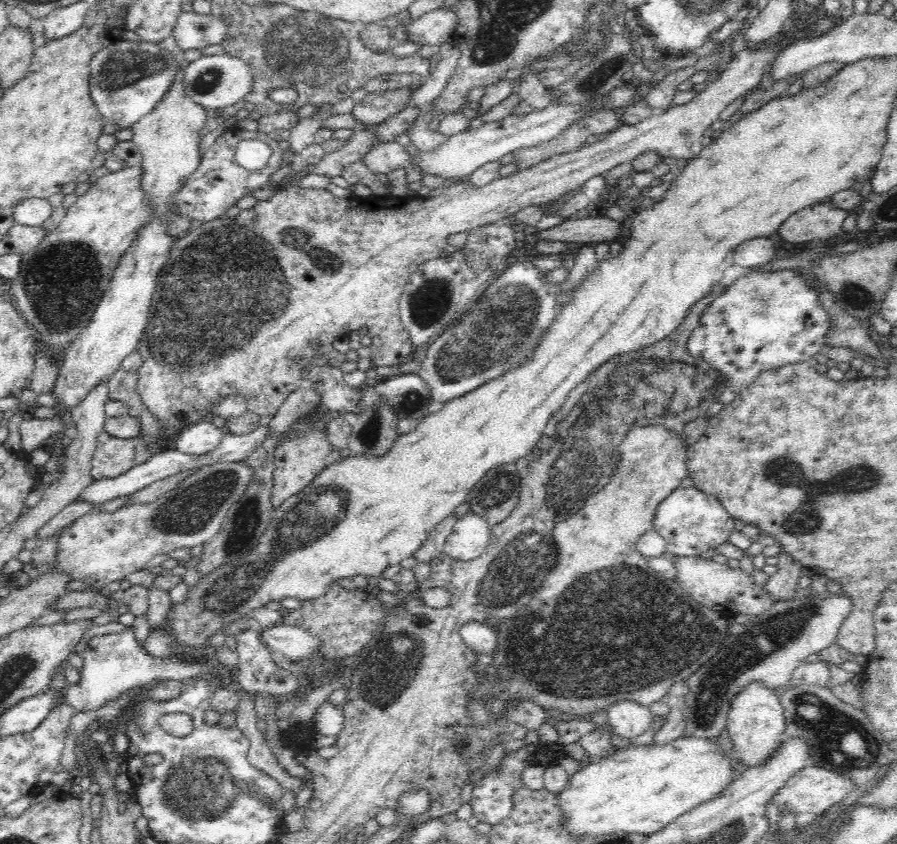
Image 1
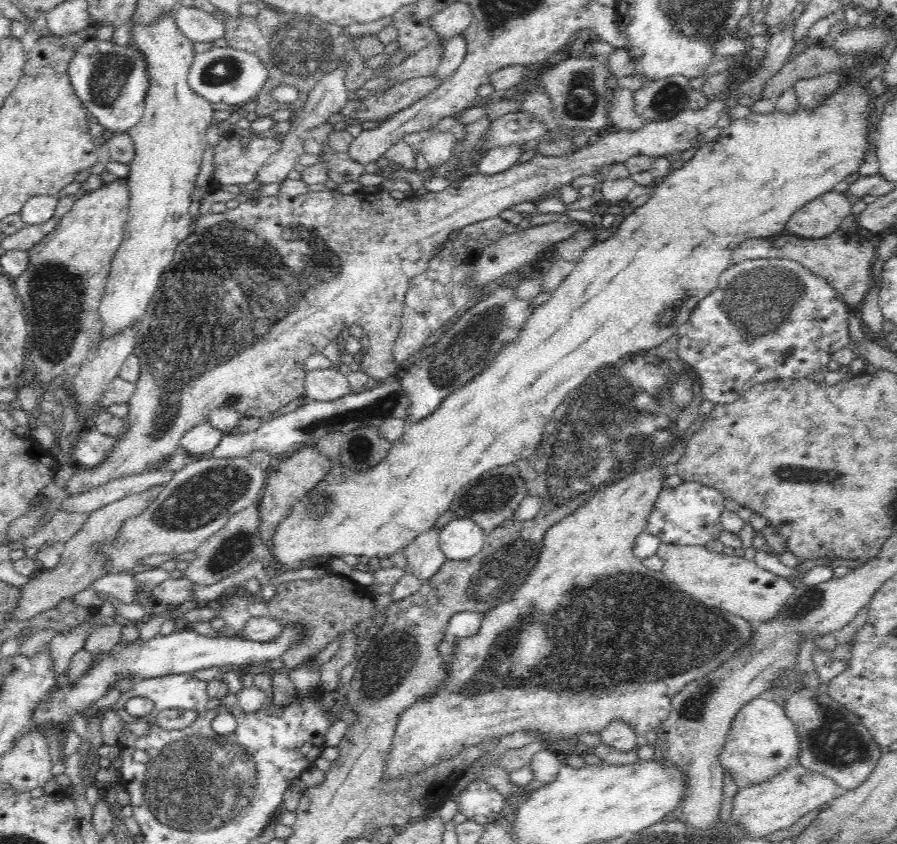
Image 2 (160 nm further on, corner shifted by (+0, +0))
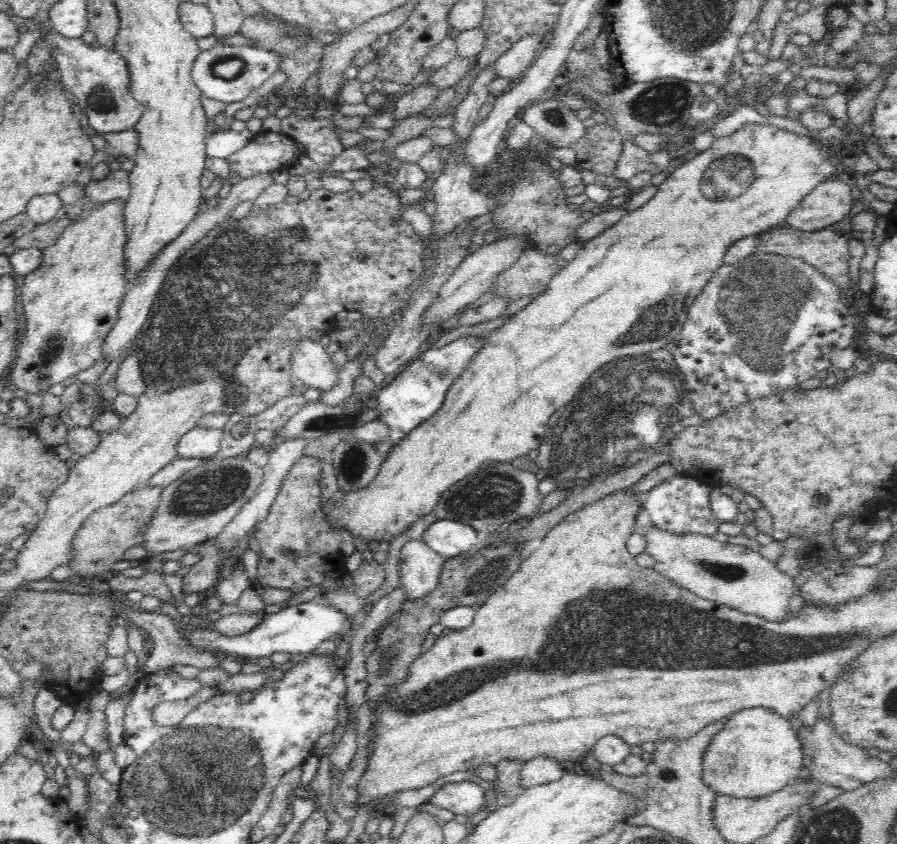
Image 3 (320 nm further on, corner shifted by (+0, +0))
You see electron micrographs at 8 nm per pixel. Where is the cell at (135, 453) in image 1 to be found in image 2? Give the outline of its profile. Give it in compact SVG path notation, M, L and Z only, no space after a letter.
M91 429L81 432L73 444L75 449L73 458L76 463L92 468L101 465L101 462L112 454L114 446L116 446L114 438Z

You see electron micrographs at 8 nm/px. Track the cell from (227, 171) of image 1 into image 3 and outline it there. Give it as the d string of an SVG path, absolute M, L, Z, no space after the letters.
M263 131L256 134L244 148L230 154L226 160L230 170L237 172L243 179L285 167L296 171L299 155L296 141L288 135Z

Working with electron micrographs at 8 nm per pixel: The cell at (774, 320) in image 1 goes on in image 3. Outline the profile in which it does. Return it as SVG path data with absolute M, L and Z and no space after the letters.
M761 251L732 264L724 263L724 266L720 266L720 270L715 270L712 278L703 288L702 294L698 294L696 299L694 299L694 303L688 308L687 320L684 322L682 330L665 347L665 350L672 355L678 370L680 370L684 378L684 388L688 393L689 400L692 401L693 408L706 421L710 420L710 418L716 418L716 416L720 416L720 414L724 414L728 410L748 404L748 402L756 400L756 398L764 398L764 396L776 394L776 392L788 390L788 388L795 388L801 382L806 382L808 379L816 377L819 372L826 371L831 367L831 354L835 350L853 346L853 338L856 334L862 332L858 327L859 322L860 318L853 312L852 304L847 299L841 298L839 287L832 279L820 273L815 266L808 264L801 258Z

